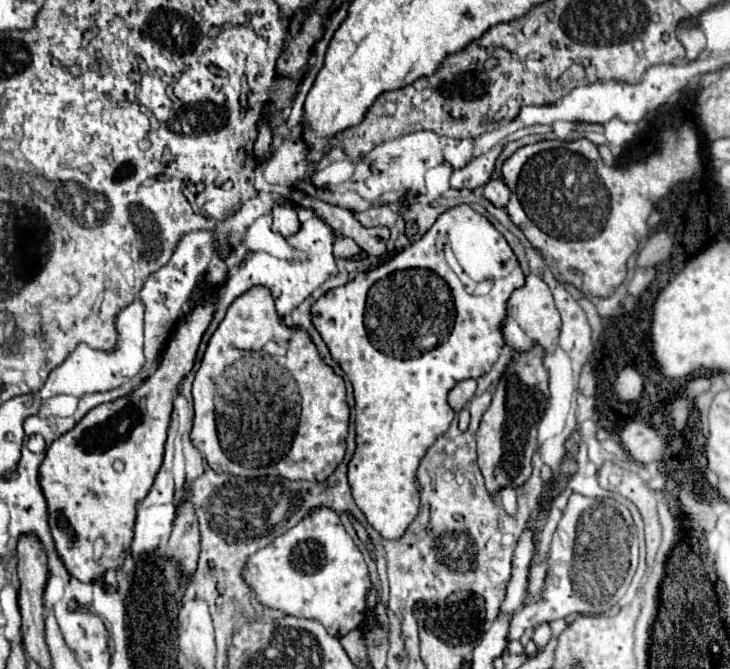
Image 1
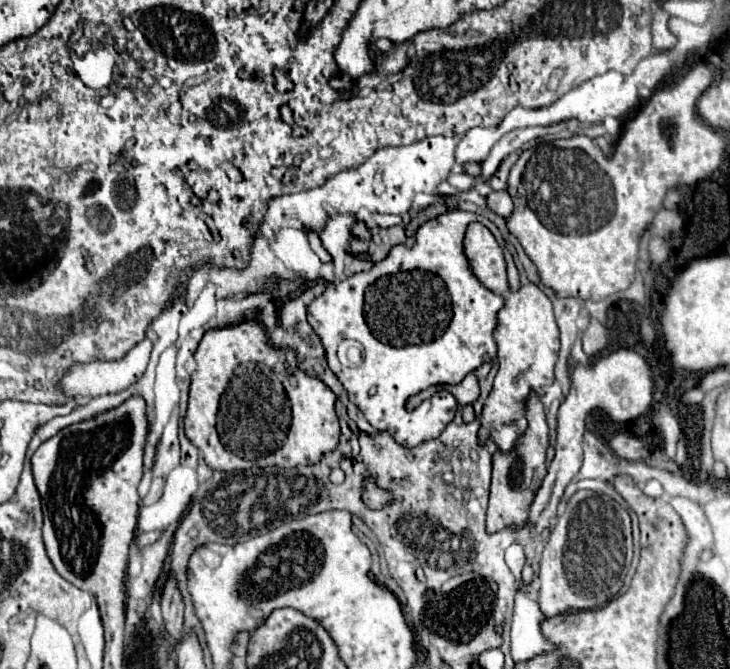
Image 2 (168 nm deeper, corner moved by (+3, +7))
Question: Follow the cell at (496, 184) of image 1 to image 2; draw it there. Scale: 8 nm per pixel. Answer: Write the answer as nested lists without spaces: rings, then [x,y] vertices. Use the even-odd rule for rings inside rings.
[[[492,190],[486,200],[488,200],[488,208],[492,212],[496,212],[502,218],[510,216],[510,212],[512,212],[512,198],[510,198],[510,194],[506,190]]]

